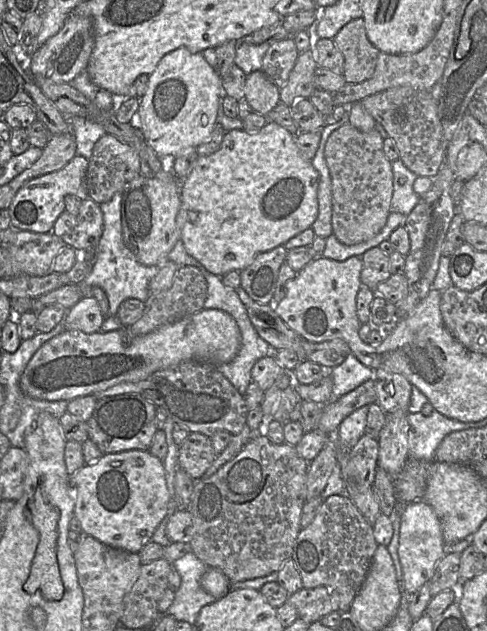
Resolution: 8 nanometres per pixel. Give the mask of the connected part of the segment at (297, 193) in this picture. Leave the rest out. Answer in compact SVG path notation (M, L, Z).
M268 122L256 133L249 133L244 129L232 129L225 132L221 147L211 155L199 156L188 177L181 182L181 207L177 216L177 224L181 233L181 240L187 253L198 260L209 272L224 276L231 271L241 272L248 267L258 254L270 251L277 246L284 245L289 239L302 231L312 228L318 215L319 175L311 161L305 160L295 143L295 136L275 122Z

